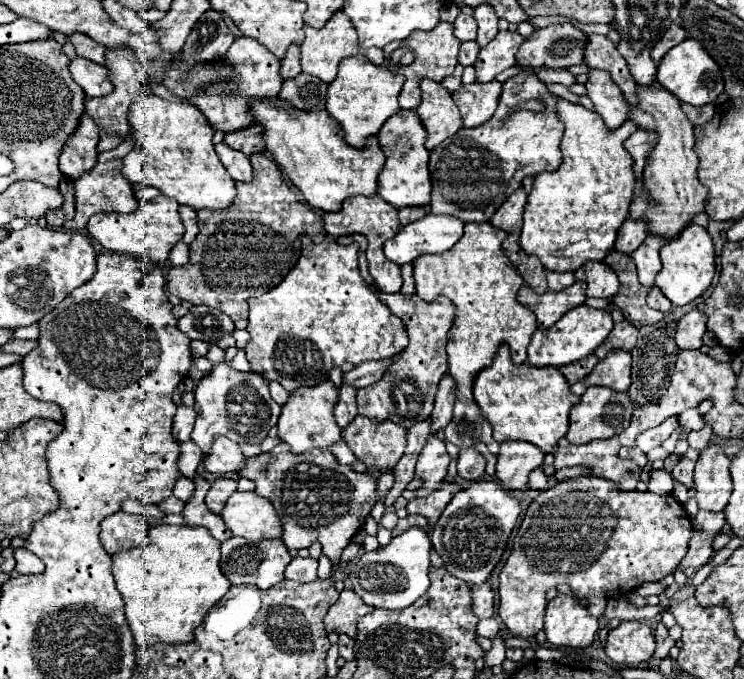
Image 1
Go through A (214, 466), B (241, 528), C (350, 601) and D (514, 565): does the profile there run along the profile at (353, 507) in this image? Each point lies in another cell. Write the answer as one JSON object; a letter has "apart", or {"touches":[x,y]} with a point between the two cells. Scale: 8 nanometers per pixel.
{"A":{"touches":[241,465]},"B":{"touches":[274,510]},"C":"apart","D":"apart"}

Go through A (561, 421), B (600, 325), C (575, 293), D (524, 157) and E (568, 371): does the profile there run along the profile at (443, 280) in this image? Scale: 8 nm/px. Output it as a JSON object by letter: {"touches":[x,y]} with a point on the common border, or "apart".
{"A":{"touches":[482,369]},"B":{"touches":[528,345]},"C":{"touches":[526,306]},"D":{"touches":[477,222]},"E":"apart"}

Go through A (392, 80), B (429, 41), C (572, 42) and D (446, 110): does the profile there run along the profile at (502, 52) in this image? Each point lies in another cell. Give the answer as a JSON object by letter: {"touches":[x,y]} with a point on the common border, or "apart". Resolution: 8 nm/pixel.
{"A":"apart","B":"apart","C":{"touches":[517,51]},"D":"apart"}

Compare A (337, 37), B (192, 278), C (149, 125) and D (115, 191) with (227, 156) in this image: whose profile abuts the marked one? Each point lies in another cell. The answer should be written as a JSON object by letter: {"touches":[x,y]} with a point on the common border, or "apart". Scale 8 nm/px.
{"A":"apart","B":{"touches":[251,172]},"C":{"touches":[223,166]},"D":"apart"}

